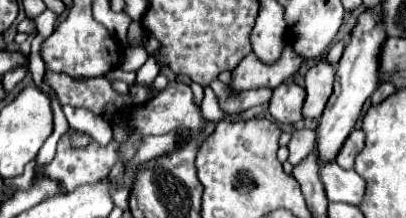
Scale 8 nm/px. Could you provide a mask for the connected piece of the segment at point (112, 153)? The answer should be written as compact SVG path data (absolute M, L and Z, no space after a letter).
M65 134L65 136L59 140L59 144L57 144L57 154L55 154L53 162L45 166L45 174L47 174L47 176L59 180L59 182L71 192L73 188L77 188L77 186L81 186L81 184L97 182L97 180L101 180L103 176L109 174L111 166L113 166L113 164L117 162L117 158L119 158L117 144L115 144L115 142L111 142L107 148L101 148L97 142L93 142L93 144L91 144L89 148L85 148L85 150L73 150L73 148L69 146L69 138L67 138L67 136L69 136L69 134Z

